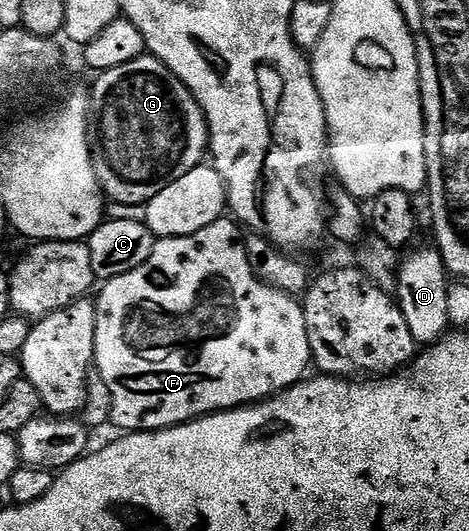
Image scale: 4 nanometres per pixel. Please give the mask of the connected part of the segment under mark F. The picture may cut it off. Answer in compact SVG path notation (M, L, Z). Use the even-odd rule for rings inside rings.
M223 218L212 222L212 226L196 230L196 234L161 237L155 243L148 262L136 266L136 270L128 270L128 274L120 274L105 281L101 287L102 293L96 296L96 338L92 364L100 378L104 380L104 385L108 386L111 394L112 420L123 433L155 432L161 428L174 428L177 424L186 424L189 420L209 416L212 412L241 408L291 388L311 371L308 326L301 303L288 293L265 284L252 270L246 253L243 229L233 219Z

